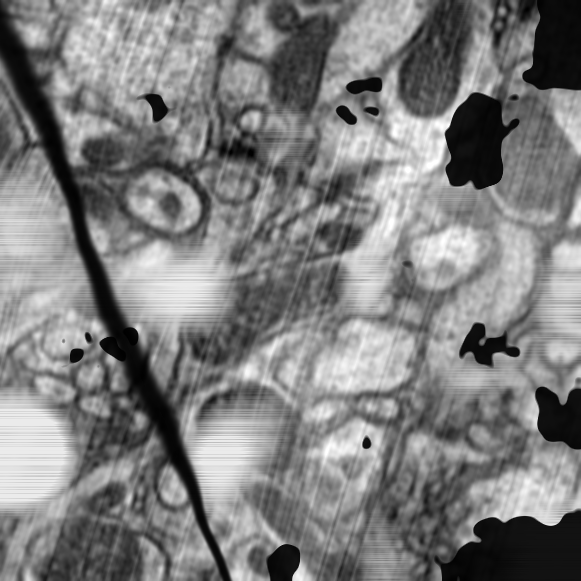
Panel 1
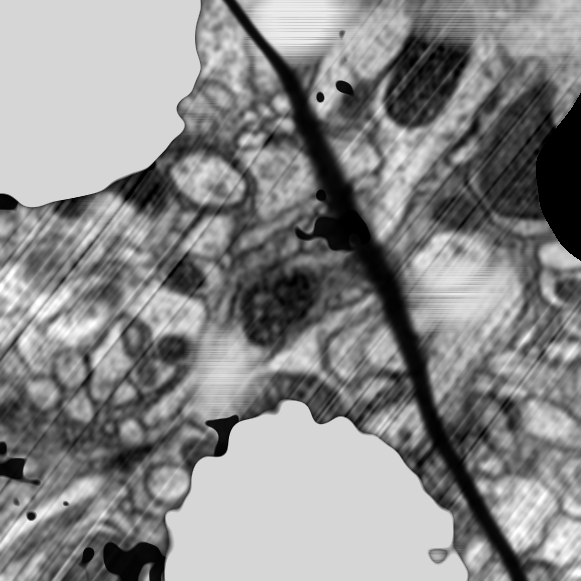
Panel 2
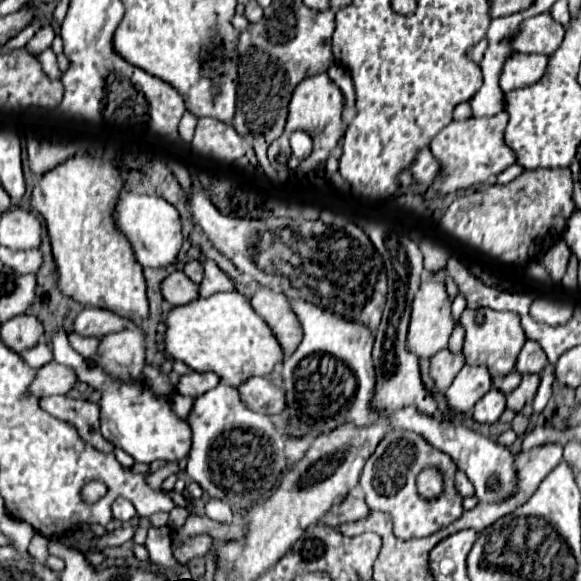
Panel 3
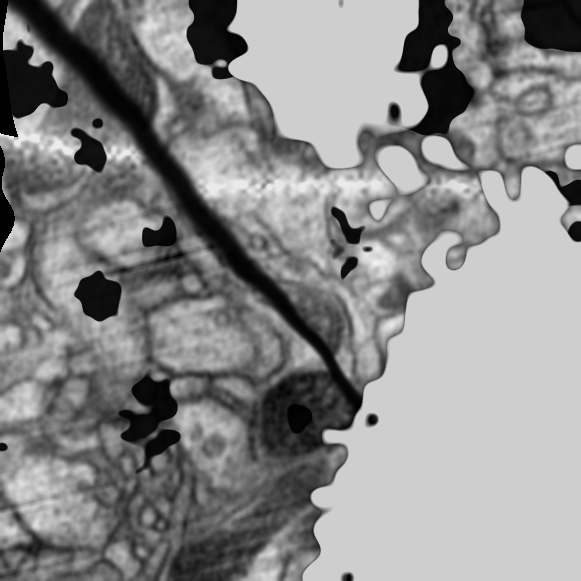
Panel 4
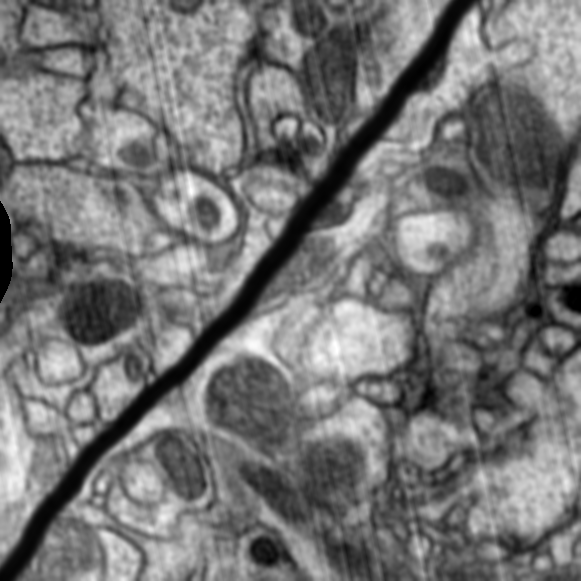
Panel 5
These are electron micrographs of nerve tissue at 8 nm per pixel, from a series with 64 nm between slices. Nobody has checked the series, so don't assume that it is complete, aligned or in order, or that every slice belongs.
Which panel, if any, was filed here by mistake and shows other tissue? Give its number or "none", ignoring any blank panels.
none

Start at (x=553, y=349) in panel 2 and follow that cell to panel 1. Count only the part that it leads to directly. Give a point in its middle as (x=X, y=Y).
(x=563, y=353)

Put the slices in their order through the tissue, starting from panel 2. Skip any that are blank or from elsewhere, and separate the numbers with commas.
2, 4, 1, 5, 3

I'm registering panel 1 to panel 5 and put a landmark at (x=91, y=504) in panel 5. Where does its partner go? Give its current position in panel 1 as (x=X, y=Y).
(x=131, y=510)

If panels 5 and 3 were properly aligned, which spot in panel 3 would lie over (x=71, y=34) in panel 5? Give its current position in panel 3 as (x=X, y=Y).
(x=515, y=41)

